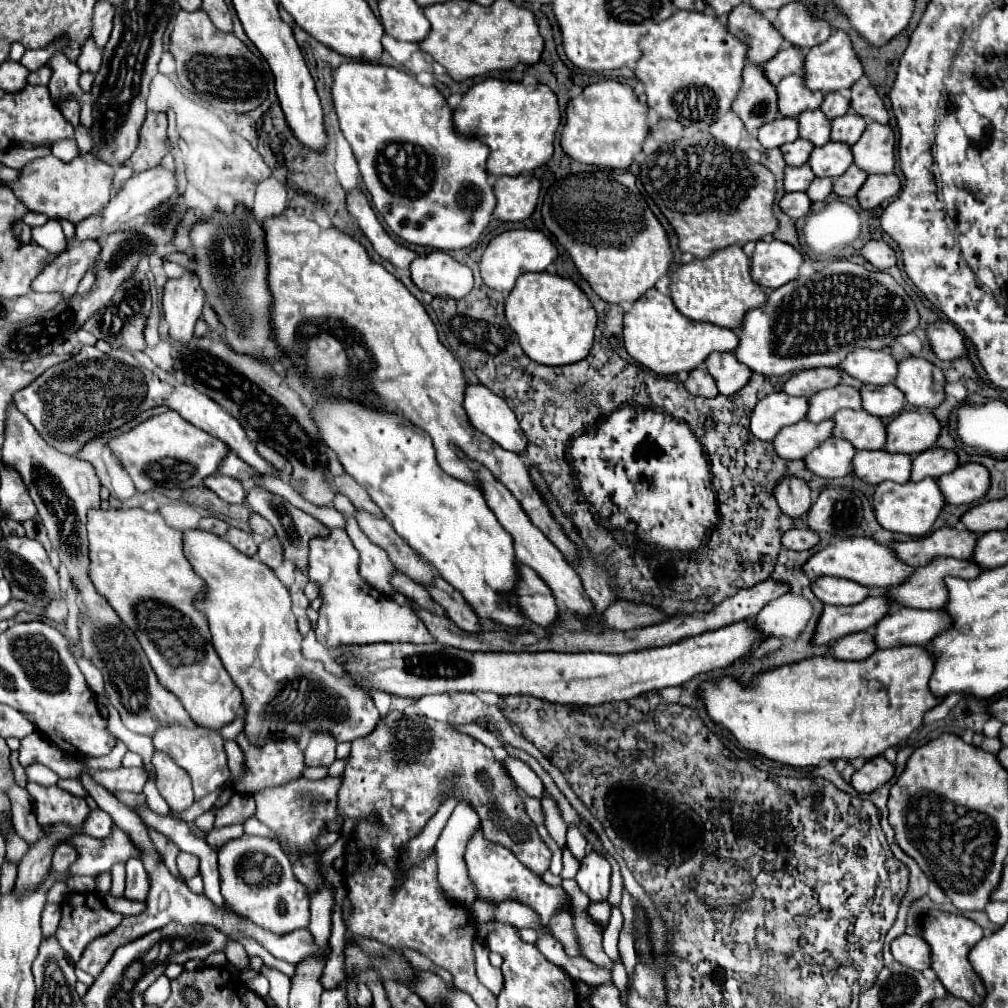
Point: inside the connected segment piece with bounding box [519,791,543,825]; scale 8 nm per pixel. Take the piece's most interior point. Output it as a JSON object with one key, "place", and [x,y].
{"place":[531,804]}

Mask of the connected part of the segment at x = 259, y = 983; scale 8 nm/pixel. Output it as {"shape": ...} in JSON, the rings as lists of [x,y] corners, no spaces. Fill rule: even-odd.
{"shape":[[[260,974],[257,975],[256,977],[254,977],[253,979],[251,979],[246,986],[253,991],[254,993],[256,993],[257,995],[259,995],[260,997],[264,998],[266,997],[266,995],[269,993],[269,982],[267,980],[267,978]]]}

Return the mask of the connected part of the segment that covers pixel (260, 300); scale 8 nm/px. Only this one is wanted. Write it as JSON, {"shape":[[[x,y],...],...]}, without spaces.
{"shape":[[[237,207],[235,215],[215,213],[211,219],[191,229],[193,255],[199,261],[195,267],[205,289],[205,301],[217,311],[227,335],[225,341],[231,349],[249,355],[263,355],[263,359],[279,359],[281,353],[269,337],[269,305],[271,295],[267,289],[267,253],[261,223],[255,221],[245,209]]]}

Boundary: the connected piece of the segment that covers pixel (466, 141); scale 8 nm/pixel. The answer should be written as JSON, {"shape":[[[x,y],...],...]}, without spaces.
{"shape":[[[347,61],[333,71],[331,87],[339,127],[349,141],[361,169],[361,179],[371,195],[375,209],[383,215],[389,229],[407,243],[455,251],[471,247],[495,211],[495,193],[487,173],[487,145],[477,137],[459,133],[453,125],[453,109],[435,87],[423,87],[419,81],[399,69],[379,63]]]}

